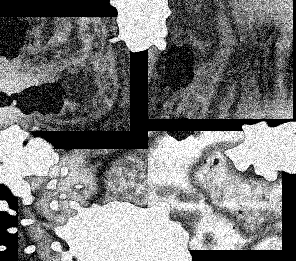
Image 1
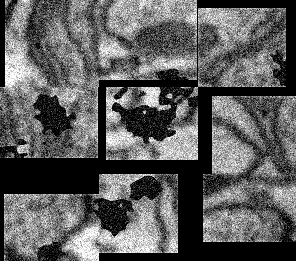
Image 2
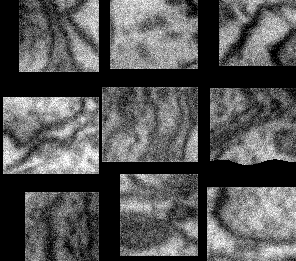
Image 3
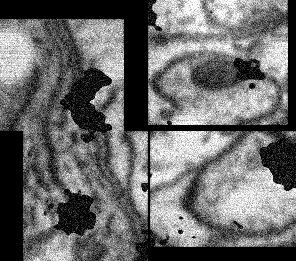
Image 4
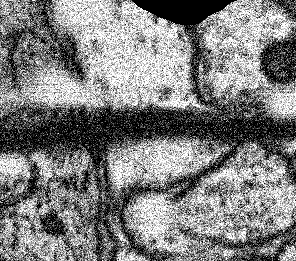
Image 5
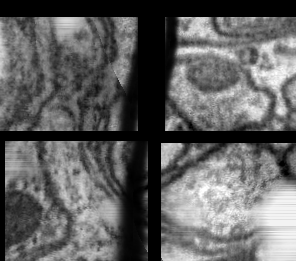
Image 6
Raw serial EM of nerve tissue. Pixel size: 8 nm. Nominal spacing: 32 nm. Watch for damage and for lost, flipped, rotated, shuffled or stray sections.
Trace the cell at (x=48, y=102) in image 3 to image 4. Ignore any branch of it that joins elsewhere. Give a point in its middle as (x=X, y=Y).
(x=217, y=93)

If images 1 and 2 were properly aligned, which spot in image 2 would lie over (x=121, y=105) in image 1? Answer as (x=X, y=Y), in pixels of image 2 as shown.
(x=268, y=115)

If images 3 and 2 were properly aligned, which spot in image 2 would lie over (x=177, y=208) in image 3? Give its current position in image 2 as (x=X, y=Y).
(x=135, y=66)

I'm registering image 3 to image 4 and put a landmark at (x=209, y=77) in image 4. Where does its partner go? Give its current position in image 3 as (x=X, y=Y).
(x=128, y=238)

